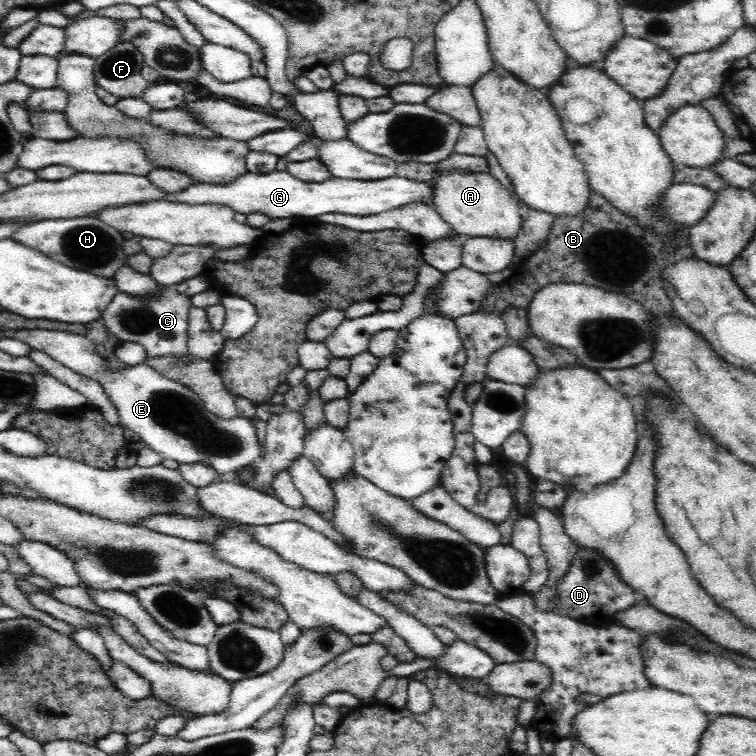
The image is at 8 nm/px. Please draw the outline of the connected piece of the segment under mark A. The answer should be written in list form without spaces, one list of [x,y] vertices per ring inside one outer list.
[[[449,171],[434,176],[432,180],[432,206],[453,232],[468,238],[508,238],[512,241],[520,234],[523,225],[519,207],[506,187],[488,173]]]

